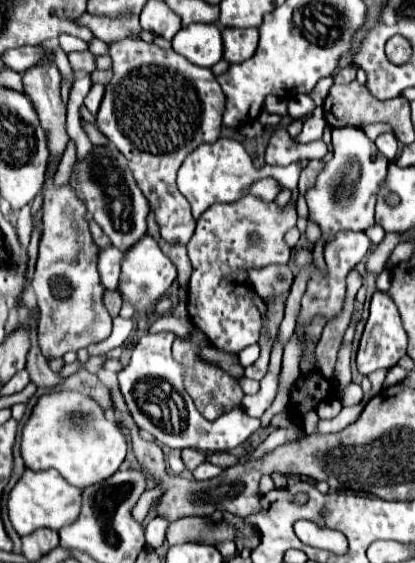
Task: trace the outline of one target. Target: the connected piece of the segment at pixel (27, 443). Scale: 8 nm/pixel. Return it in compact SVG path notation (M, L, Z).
M77 390L43 394L21 432L21 458L31 470L55 468L71 486L85 488L107 480L125 460L127 442L117 422L105 418L105 410Z

